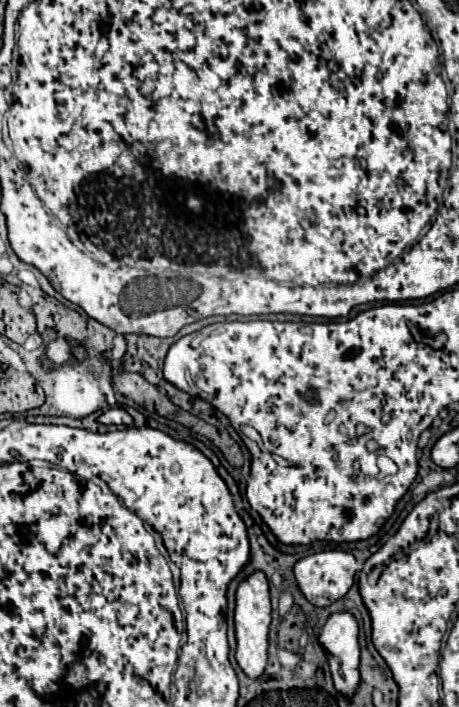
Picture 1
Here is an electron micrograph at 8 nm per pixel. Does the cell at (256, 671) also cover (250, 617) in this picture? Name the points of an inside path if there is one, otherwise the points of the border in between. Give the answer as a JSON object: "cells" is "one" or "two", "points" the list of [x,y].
{"cells":"one","points":[[251,644]]}

